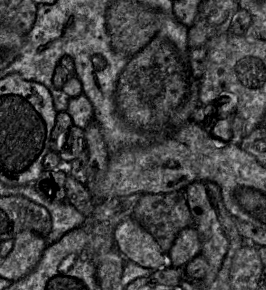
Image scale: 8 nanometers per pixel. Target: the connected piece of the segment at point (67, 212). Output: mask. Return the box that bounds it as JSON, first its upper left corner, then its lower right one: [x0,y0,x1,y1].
[32,194,85,244]

